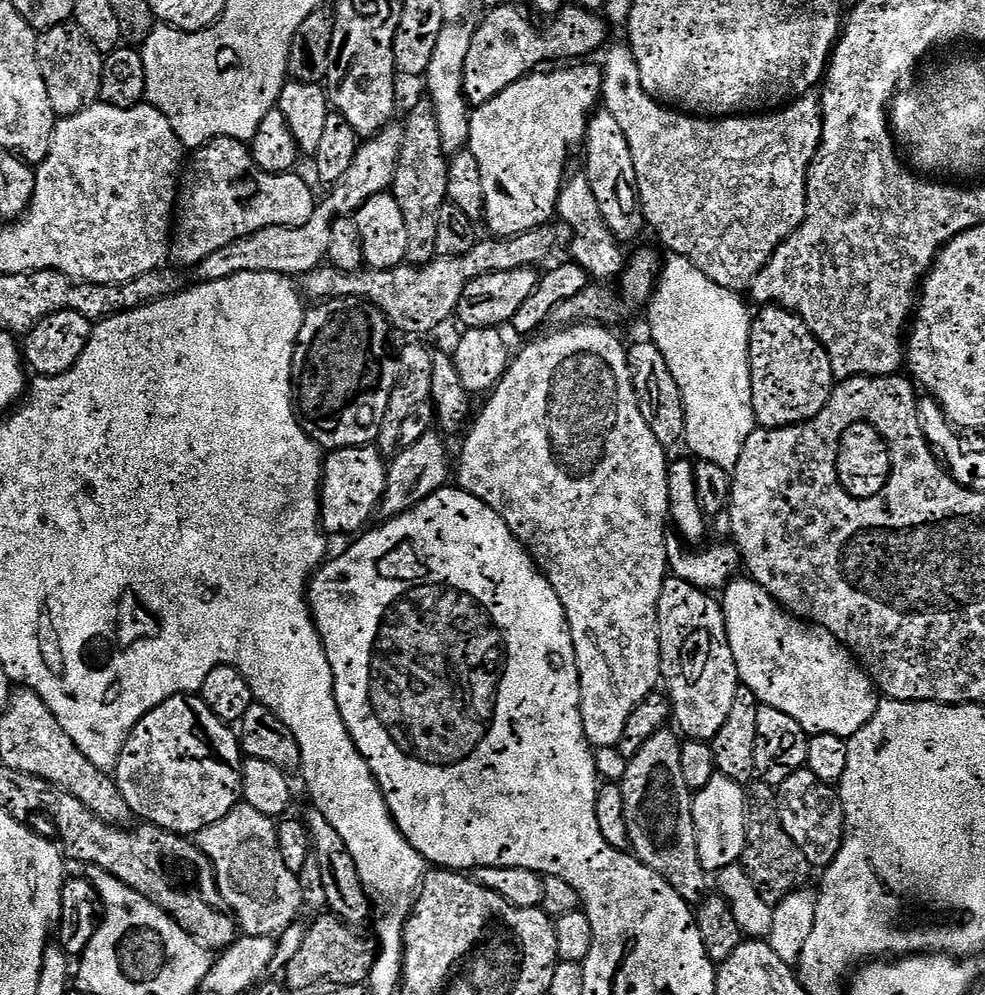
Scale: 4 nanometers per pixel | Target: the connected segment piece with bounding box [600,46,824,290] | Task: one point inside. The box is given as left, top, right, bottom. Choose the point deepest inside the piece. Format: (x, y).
(723, 193)

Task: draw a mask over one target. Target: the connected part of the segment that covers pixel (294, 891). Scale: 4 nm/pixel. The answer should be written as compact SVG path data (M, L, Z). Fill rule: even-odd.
M241 802L234 805L226 818L203 828L194 837L200 851L212 864L218 892L228 903L237 925L246 936L275 937L275 932L295 922L304 904L301 877L286 870L286 862L282 862L276 826L277 821L273 817Z

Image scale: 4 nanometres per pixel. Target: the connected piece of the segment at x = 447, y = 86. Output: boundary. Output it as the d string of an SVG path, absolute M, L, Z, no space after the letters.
M468 20L445 23L439 32L438 41L431 54L430 66L424 75L428 86L429 103L436 115L439 138L445 153L455 154L468 143L470 110L463 95L464 66L466 54L469 53L470 42L475 32L475 25Z

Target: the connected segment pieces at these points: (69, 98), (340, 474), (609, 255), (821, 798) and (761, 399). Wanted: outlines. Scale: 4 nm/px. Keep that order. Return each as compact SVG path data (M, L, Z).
M74 22L59 24L39 33L36 57L42 70L42 78L46 82L50 106L55 110L57 117L72 116L99 97L102 56Z
M379 447L338 448L329 451L324 456L324 475L320 482L321 529L329 537L348 536L356 531L359 533L365 527L363 524L372 514L374 516L377 513L387 481L388 464Z
M569 175L564 183L560 185L560 196L556 200L555 215L560 216L562 223L568 227L572 235L571 259L586 273L593 281L605 282L611 278L619 277L625 263L625 253L620 253L621 245L613 236L606 222L602 218L602 210L598 210L598 198L590 190L590 182L587 175Z
M805 766L799 772L789 774L775 789L774 811L794 846L798 846L813 869L823 870L834 862L844 841L844 807L839 791L833 785L819 780Z
M764 306L759 311L760 313L757 316L755 313L752 320L752 329L750 329L750 338L748 339L748 365L750 366L750 374L752 375L752 409L756 415L757 425L761 428L788 428L791 424L802 424L805 420L813 420L824 409L824 403L832 395L834 387L834 377L828 351L817 342L815 334L802 323L795 312L788 312L784 308L777 308L775 306Z

